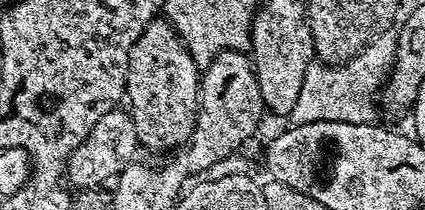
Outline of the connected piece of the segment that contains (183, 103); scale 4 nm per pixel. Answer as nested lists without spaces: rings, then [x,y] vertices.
[[[160,19],[160,21],[151,21],[143,29],[143,34],[136,39],[135,42],[130,42],[127,51],[127,88],[125,90],[126,100],[131,100],[131,107],[129,106],[129,114],[132,123],[135,124],[136,139],[138,144],[144,149],[175,149],[178,145],[181,147],[186,146],[191,140],[191,132],[195,129],[195,119],[197,116],[196,110],[193,108],[193,103],[199,100],[199,83],[201,80],[200,70],[197,68],[197,62],[192,57],[191,52],[187,50],[186,45],[179,39],[179,34],[175,32],[175,28],[171,25],[170,21]]]

